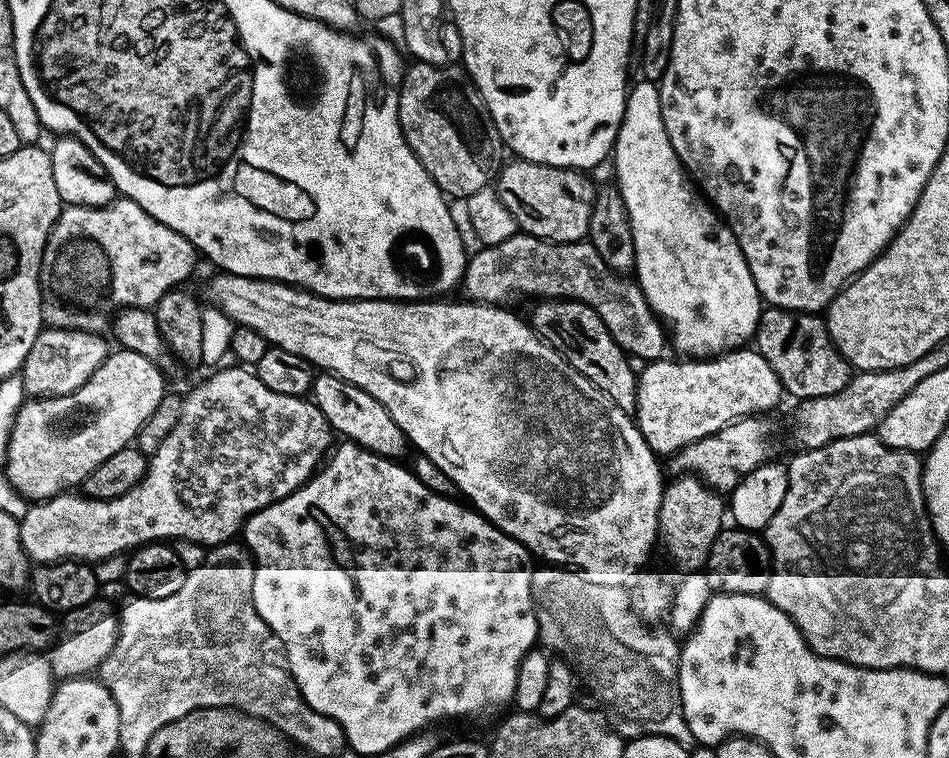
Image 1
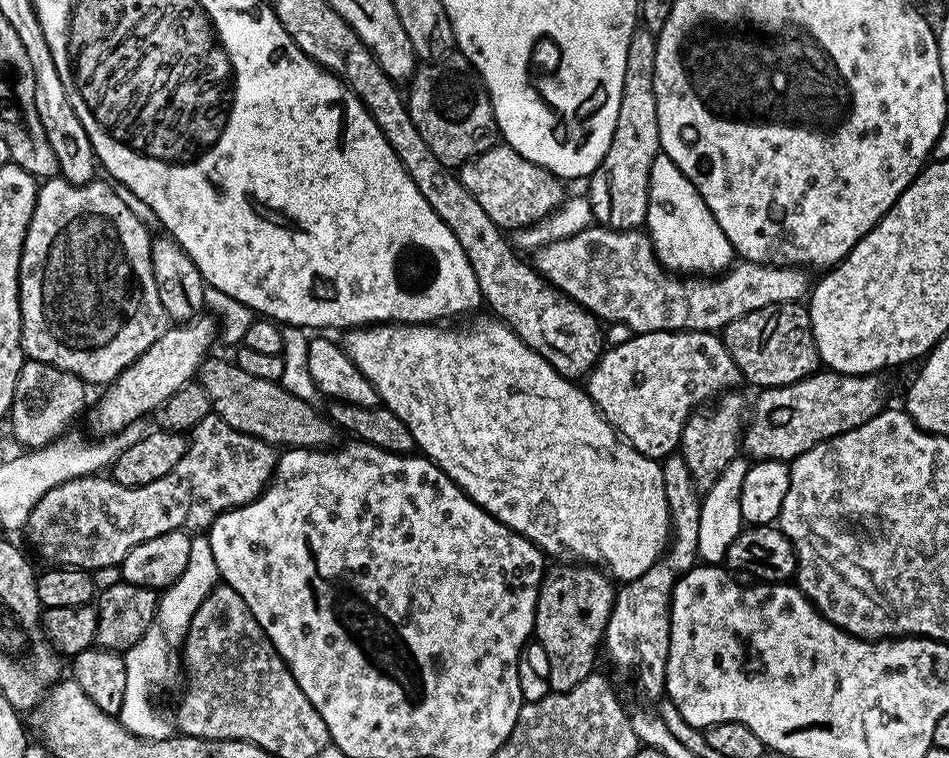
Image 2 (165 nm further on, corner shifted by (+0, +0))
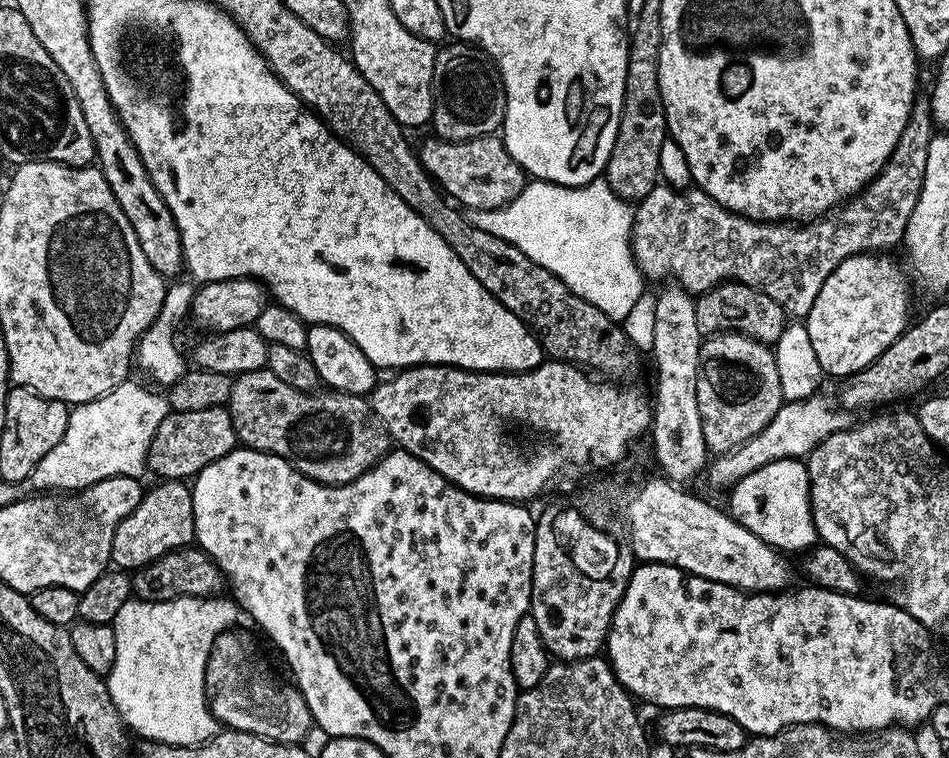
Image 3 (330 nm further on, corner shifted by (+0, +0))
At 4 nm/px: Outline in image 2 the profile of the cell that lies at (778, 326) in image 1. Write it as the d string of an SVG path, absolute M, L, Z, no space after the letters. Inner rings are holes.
M800 302L750 310L750 314L724 327L722 339L730 358L734 358L741 377L757 384L757 389L760 390L793 384L802 378L813 376L821 367L808 309Z

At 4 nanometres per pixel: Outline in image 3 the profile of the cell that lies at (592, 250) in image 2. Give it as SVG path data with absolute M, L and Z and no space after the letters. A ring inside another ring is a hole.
M917 99L906 122L906 130L902 138L898 138L898 146L894 146L890 158L884 163L884 169L857 196L833 208L827 216L811 222L751 220L726 210L700 188L692 186L687 190L677 190L666 183L657 182L654 190L650 190L650 194L646 194L646 198L635 205L632 217L632 257L649 281L663 281L667 272L673 272L681 288L699 294L709 292L714 286L727 281L737 280L739 284L774 298L774 302L781 304L789 317L807 317L810 306L814 306L814 298L818 298L818 290L822 290L822 282L826 282L826 278L838 270L843 260L851 256L880 254L892 250L888 248L903 241L910 214L914 214L914 206L926 178L926 154L930 150L933 135L929 101Z

